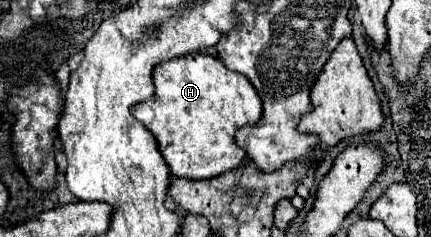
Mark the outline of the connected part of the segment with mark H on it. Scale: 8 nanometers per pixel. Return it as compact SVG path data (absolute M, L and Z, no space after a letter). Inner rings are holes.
M192 53L160 63L154 73L154 95L132 107L132 115L156 137L174 177L210 179L236 169L246 151L236 145L236 131L262 119L262 101L246 75L228 71L208 53Z

